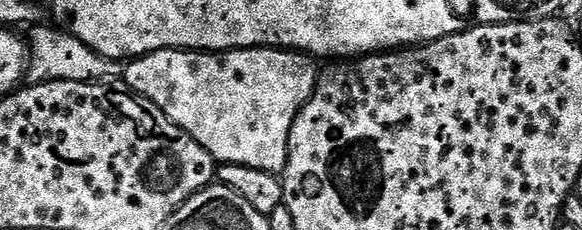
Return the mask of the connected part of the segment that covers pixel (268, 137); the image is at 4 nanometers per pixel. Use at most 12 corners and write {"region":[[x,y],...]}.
{"region":[[159,49],[122,80],[217,163],[282,174],[308,54]]}

